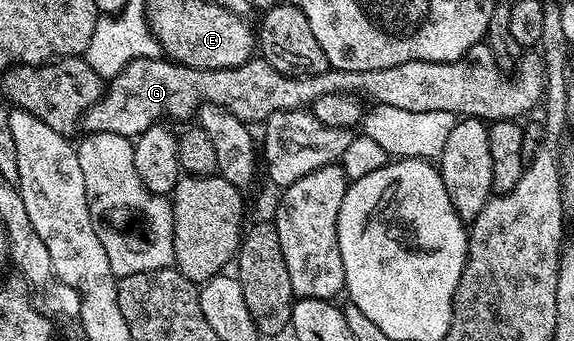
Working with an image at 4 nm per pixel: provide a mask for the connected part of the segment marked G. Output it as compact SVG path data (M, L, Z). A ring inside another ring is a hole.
M486 41L472 45L465 57L456 61L404 61L404 65L392 65L388 69L331 69L319 75L281 75L261 57L232 69L192 69L165 57L137 59L105 84L102 98L87 109L80 127L86 133L103 131L133 140L159 121L186 119L189 115L191 118L203 103L220 105L240 117L242 123L255 125L272 117L272 113L309 108L320 97L337 91L370 98L371 104L383 103L396 109L450 111L455 117L483 121L517 120L522 117L518 115L528 114L543 102L544 78L543 63L537 54L523 54L518 61L514 76L505 75L495 48Z

